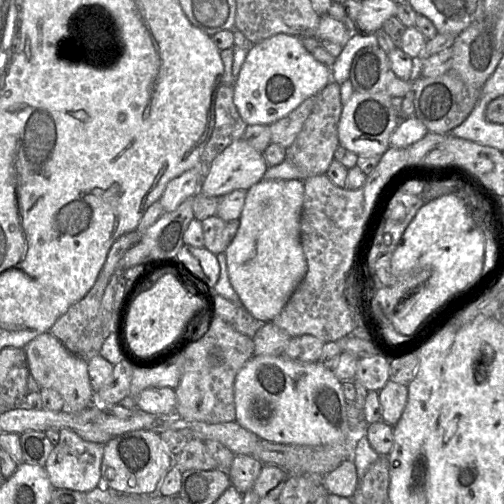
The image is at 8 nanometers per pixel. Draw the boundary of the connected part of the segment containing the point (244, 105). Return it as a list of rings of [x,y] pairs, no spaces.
[[[279,33],[255,43],[248,50],[233,84],[233,102],[247,125],[270,125],[286,116],[308,97],[320,92],[329,82],[336,82],[333,80],[331,69],[313,57],[312,53],[303,46],[300,37]]]

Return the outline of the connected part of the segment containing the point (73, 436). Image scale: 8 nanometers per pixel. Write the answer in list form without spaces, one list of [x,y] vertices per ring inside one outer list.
[[[60,430],[59,442],[47,458],[44,468],[54,489],[70,489],[87,493],[102,485],[101,463],[104,445],[83,440],[74,431]]]

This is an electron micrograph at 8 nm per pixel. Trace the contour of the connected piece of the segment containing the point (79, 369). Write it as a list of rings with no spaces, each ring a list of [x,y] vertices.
[[[50,332],[38,335],[23,347],[29,368],[29,374],[41,388],[57,391],[64,400],[63,412],[79,412],[95,403],[95,391],[92,388],[87,358],[71,353]]]

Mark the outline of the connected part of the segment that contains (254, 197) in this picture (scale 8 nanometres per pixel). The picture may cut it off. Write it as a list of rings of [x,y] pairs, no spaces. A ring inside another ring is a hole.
[[[262,179],[254,184],[247,190],[237,234],[225,251],[232,287],[241,305],[261,323],[272,322],[306,275],[300,238],[303,199],[302,180]]]

